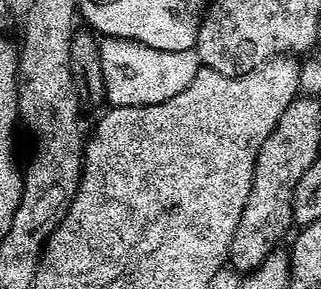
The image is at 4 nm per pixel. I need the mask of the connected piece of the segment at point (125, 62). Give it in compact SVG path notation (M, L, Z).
M115 39L110 45L113 55L111 61L109 57L106 70L106 94L115 103L125 103L125 95L128 105L156 105L173 99L173 95L185 91L185 87L193 83L201 68L195 49L173 51L155 48L136 39Z

